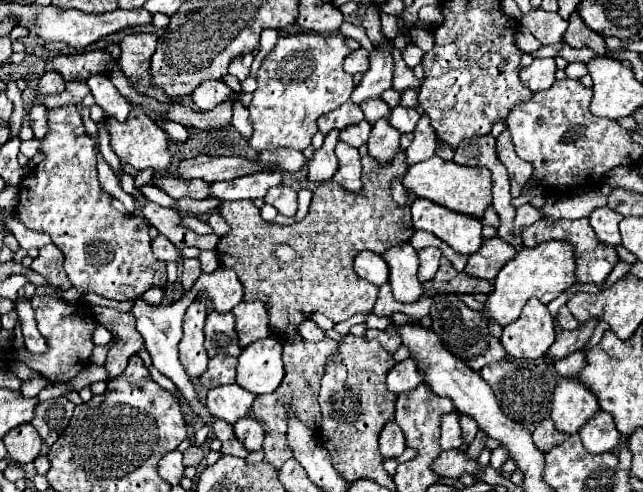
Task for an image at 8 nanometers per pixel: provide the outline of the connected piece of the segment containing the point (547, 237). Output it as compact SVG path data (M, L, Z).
M539 219L537 223L529 225L523 229L523 243L525 247L537 247L543 241L551 241L551 239L563 239L575 245L575 255L577 255L577 283L593 283L597 287L601 287L607 279L607 275L613 271L613 267L619 261L617 249L613 245L605 245L601 243L595 233L593 227L589 225L589 219L575 219L575 221L549 221L549 219Z

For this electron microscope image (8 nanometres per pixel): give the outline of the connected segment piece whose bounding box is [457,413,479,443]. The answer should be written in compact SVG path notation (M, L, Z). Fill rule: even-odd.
M459 413L457 417L459 417L461 429L463 429L463 441L465 441L465 443L471 443L471 441L475 439L477 431L479 431L479 427L477 427L475 419L471 419L471 417L467 417L467 415L461 415L461 413Z

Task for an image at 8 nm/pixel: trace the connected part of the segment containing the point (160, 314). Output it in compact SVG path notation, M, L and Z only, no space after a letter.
M185 293L177 303L167 305L167 307L165 307L165 305L153 307L153 305L141 301L141 297L139 297L139 299L135 299L135 305L133 305L131 313L133 313L135 319L137 319L137 331L139 331L141 337L145 339L145 347L147 347L151 359L153 359L153 365L155 365L165 377L169 377L169 379L175 383L175 387L181 391L181 395L185 397L185 401L189 403L189 407L199 415L199 419L201 419L205 425L213 427L215 437L221 439L221 443L223 443L221 453L223 453L223 455L235 455L235 457L247 457L249 451L243 447L243 443L239 443L239 439L235 439L233 425L229 425L227 421L223 421L223 419L219 419L219 417L215 417L215 415L209 413L207 405L201 403L201 399L199 399L199 395L197 395L197 391L195 391L195 385L193 385L193 381L189 379L189 373L185 371L185 367L183 367L181 361L179 361L179 349L177 349L177 345L179 345L179 341L181 341L181 319L183 319L183 315L185 315L187 305L189 305L195 297L197 297L197 295Z

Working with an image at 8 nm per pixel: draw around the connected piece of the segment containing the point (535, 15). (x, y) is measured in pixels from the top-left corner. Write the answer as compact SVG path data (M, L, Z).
M533 9L531 15L523 15L521 23L529 27L543 45L559 43L567 29L567 21L563 21L563 17L557 13L545 13L543 9Z

